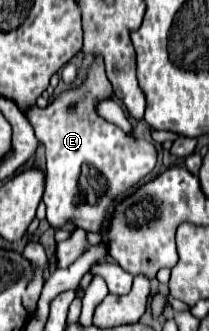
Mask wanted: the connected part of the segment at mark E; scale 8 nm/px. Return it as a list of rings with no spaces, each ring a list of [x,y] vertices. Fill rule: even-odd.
[[[95,55],[79,87],[63,91],[45,109],[33,107],[27,113],[37,139],[45,145],[47,187],[43,201],[47,205],[47,221],[55,229],[71,221],[75,227],[101,233],[115,199],[129,195],[155,167],[157,149],[151,141],[129,137],[117,125],[97,115],[97,105],[111,97],[113,87],[105,75],[103,59]]]

